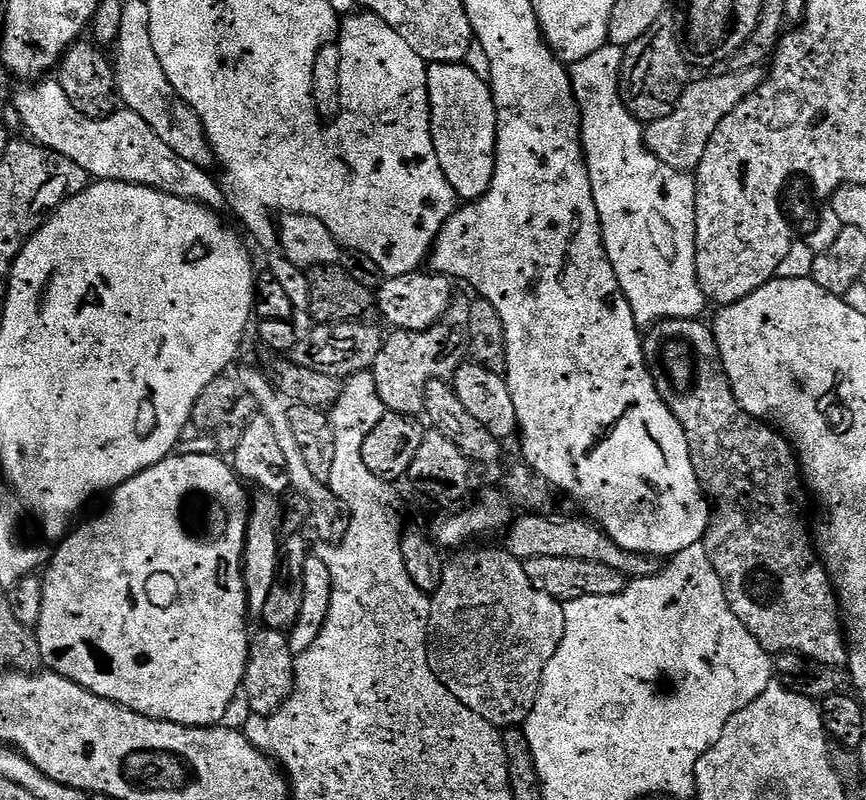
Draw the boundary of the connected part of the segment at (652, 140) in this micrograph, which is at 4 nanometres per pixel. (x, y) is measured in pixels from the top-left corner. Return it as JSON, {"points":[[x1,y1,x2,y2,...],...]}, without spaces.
{"points":[[764,68,742,70,741,72,725,71,724,76,708,74,705,80,693,79,685,88,678,106,666,118,658,118,644,129,642,144,666,166,679,172,691,173,702,162,702,154,706,154,706,142,710,142,710,134,718,130,718,122,726,118,753,90,766,79]]}

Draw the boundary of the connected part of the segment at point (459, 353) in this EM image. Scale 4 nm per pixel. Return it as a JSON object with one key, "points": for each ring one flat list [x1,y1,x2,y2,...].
{"points":[[457,295,453,299,444,317,436,324,424,329,421,332,393,331,383,341,381,352,377,356,370,369,374,382,378,386,378,398,382,398,385,409,390,412,397,412,403,416,413,418,419,417,423,413,423,394,427,383,432,379,451,381,451,378,461,364,465,363,468,356,468,327,470,326,470,306,472,300,469,297]]}

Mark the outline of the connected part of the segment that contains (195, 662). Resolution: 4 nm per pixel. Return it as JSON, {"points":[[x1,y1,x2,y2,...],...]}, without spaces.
{"points":[[192,452,189,456,180,455,167,456,162,462,142,470,142,474,112,489,107,493,105,500,108,501,104,508,98,509,85,524,77,523,59,541,60,549,51,553,42,576,42,618,37,622,34,631,42,650,43,667,47,671,56,672,62,678,90,690,98,698,106,698,140,716,191,728,211,728,223,721,220,719,227,714,228,707,238,700,246,674,250,613,244,585,244,539,248,533,249,501,246,496,244,500,245,485,232,471,231,463,227,459,216,454,203,456,200,452]]}

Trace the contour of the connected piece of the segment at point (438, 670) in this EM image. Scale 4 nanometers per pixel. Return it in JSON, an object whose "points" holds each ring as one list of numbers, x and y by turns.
{"points":[[466,548,457,551,447,559,442,574,442,584,440,584,439,589,431,595,431,610,427,632,428,665,438,680,442,682,464,706,469,706,470,710,481,715,482,718,486,719,486,721,490,722,490,724,496,728,507,730,523,725,529,716,530,710,534,706,534,699,537,698,542,674,546,670,547,663,550,662,555,651,558,650,558,646,561,645,562,636,565,634,564,604,561,601,551,598,548,594,534,589,533,584,526,578,523,561,514,558,511,551,507,549,498,550,496,548,488,548,486,550,470,549,471,548]]}

